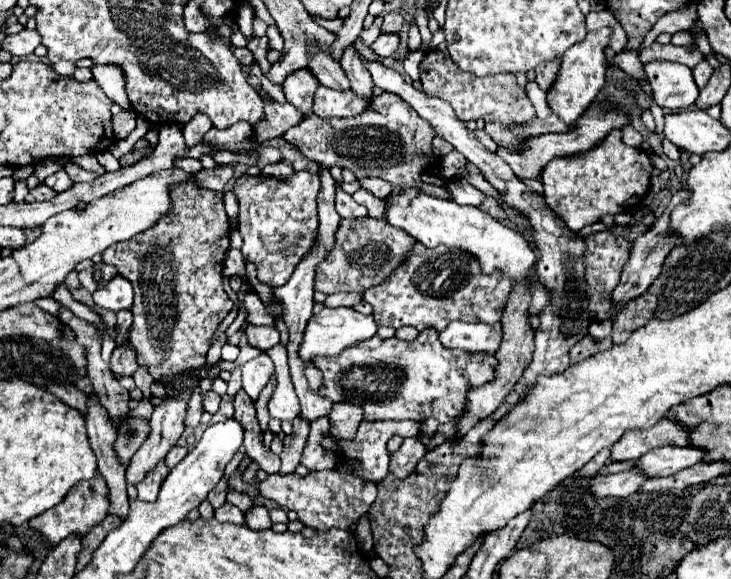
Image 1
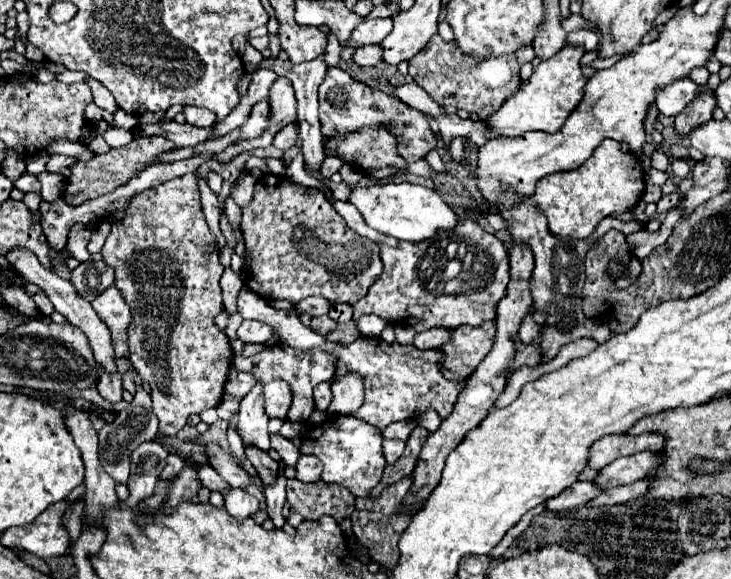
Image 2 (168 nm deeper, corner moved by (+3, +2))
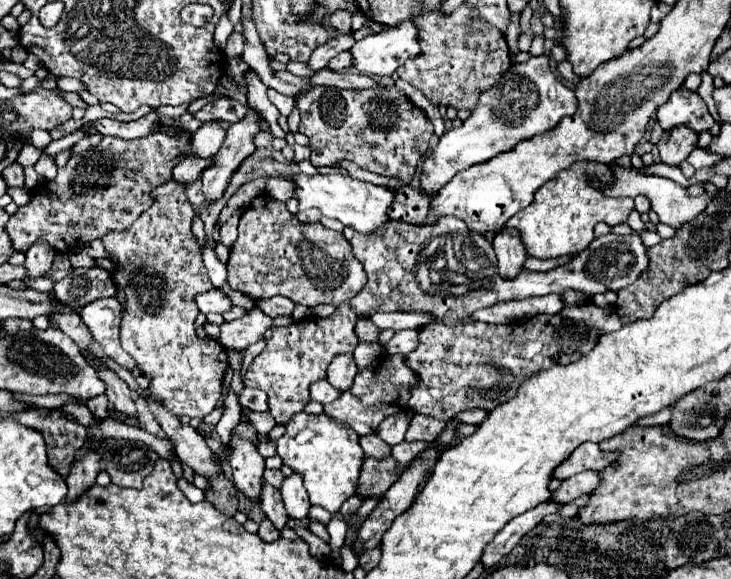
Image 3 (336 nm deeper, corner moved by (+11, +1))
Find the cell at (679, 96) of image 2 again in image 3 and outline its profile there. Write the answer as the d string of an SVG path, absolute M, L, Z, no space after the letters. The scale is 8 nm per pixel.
M677 89L677 93L669 95L665 105L657 109L657 121L663 131L671 131L675 127L689 127L695 133L709 131L715 121L707 111L705 101L687 89Z

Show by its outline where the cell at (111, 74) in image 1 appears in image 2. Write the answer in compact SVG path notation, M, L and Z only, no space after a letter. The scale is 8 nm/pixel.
M65 70L65 72L57 74L57 80L61 80L61 82L87 82L87 80L89 80L89 74L87 74L87 72Z

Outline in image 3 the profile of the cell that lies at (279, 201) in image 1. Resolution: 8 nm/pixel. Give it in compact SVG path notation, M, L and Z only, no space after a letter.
M263 193L241 215L239 237L229 251L227 283L253 299L283 295L305 307L319 303L333 303L337 307L363 289L365 269L353 257L343 233L331 231L321 223L297 221L285 209L285 203Z

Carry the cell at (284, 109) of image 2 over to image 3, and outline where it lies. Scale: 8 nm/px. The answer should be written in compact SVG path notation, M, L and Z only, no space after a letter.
M249 109L247 117L243 117L241 121L237 121L235 125L231 125L227 129L225 145L221 145L219 153L215 155L215 163L209 169L205 169L205 173L203 173L201 191L209 203L223 197L223 193L231 181L231 175L255 151L253 137L259 131L261 129L257 125L257 111L253 111L253 109Z

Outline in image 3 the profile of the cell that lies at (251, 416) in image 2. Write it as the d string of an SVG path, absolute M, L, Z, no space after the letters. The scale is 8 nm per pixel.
M239 423L231 437L231 469L235 487L251 501L261 501L265 459L257 453L257 431L251 423Z

